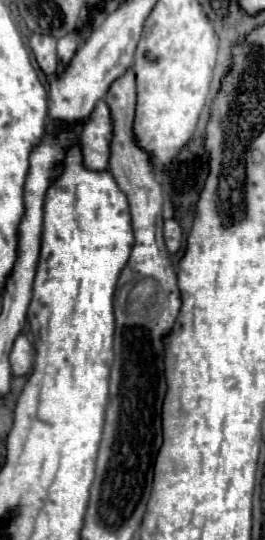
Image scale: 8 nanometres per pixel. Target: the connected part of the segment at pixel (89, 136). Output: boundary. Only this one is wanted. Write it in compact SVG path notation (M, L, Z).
M98 101L80 135L84 165L94 171L108 169L112 141L112 117L106 101Z

